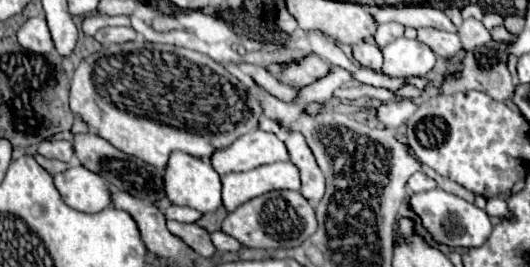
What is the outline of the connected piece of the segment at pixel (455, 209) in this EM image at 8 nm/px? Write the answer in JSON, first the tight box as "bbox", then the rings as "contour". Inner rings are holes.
{"bbox":[410,189,492,247],"contour":[[[432,189],[424,193],[416,193],[410,199],[412,209],[420,215],[424,227],[432,233],[432,237],[438,243],[446,243],[448,247],[480,247],[488,235],[492,233],[492,223],[490,217],[486,215],[484,209],[476,207],[474,203],[468,203],[452,193],[446,193],[444,189]]]}

